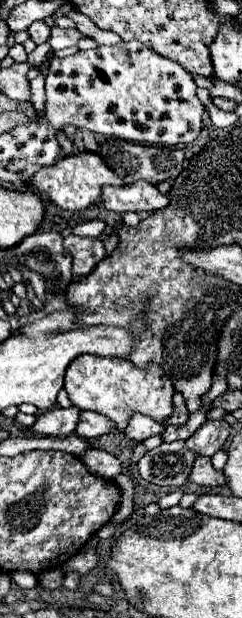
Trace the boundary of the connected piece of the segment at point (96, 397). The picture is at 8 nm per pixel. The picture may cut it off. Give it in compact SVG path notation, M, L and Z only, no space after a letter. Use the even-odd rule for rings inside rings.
M84 354L68 366L64 388L74 406L108 416L116 422L116 428L120 432L124 432L134 412L144 412L158 422L164 422L164 418L172 414L172 380L168 380L158 364L148 364L148 368L136 368L128 358L104 358Z

